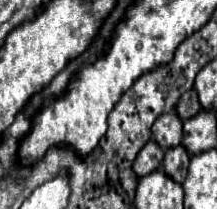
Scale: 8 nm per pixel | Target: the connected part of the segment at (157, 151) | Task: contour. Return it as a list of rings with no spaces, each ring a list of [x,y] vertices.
[[[149,141],[137,155],[137,159],[133,161],[133,171],[137,177],[145,177],[157,169],[161,169],[161,161],[163,161],[163,151],[161,147],[157,147],[157,143]]]

